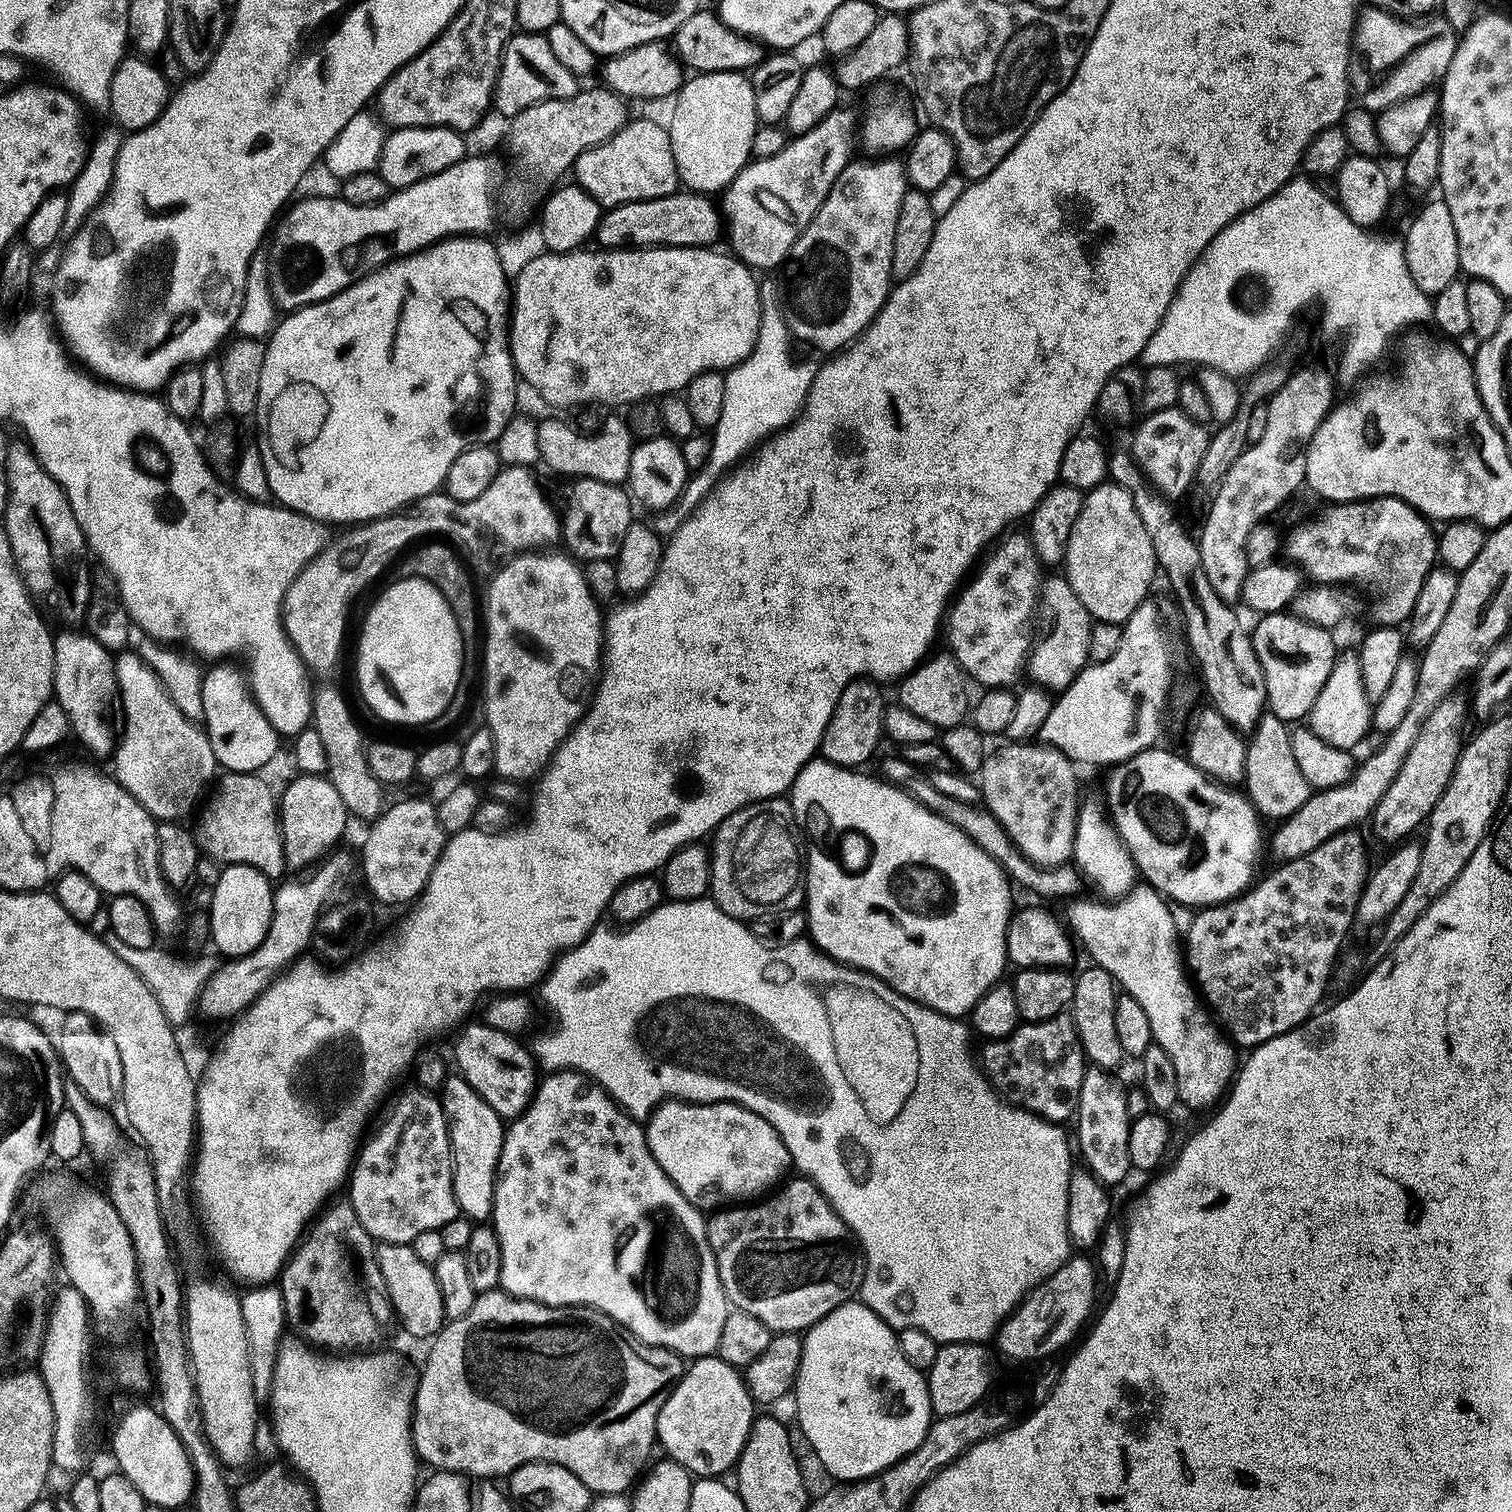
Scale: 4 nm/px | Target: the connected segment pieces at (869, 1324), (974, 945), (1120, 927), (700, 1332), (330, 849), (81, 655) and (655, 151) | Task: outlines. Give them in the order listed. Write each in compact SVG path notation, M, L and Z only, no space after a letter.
M862 1302L838 1306L838 1310L808 1329L803 1341L800 1377L794 1389L796 1420L800 1423L801 1434L808 1439L809 1446L816 1451L821 1466L833 1476L833 1481L869 1480L902 1462L926 1442L926 1434L934 1423L928 1377L906 1362L897 1329L878 1318L874 1310Z
M817 758L810 761L798 774L796 783L792 786L790 799L792 809L796 815L796 823L806 841L806 892L808 888L808 932L810 939L825 956L836 961L837 964L846 964L860 972L867 972L877 976L900 996L912 1000L915 1004L923 1004L925 1008L932 1008L943 1016L964 1018L973 1012L978 1002L986 993L1001 983L1000 975L1004 967L1009 967L1008 937L1001 934L1012 923L1014 907L1012 908L1013 883L1000 863L982 846L975 844L958 826L950 826L946 818L934 814L926 806L922 806L908 795L903 788L896 788L875 775L863 776L865 773L851 768L839 768L829 760Z
M1138 884L1123 900L1103 902L1078 900L1066 914L1067 927L1073 939L1084 946L1097 967L1105 969L1119 987L1142 1006L1150 1020L1153 1041L1167 1053L1176 1068L1179 1103L1202 1110L1217 1105L1227 1093L1236 1074L1235 1047L1225 1038L1221 1029L1210 1020L1211 1015L1203 1004L1191 977L1188 975L1182 936L1174 923L1171 905L1149 884Z
M565 1070L563 1072L554 1072L545 1075L543 1079L539 1081L536 1096L532 1100L531 1106L524 1111L523 1116L519 1116L517 1120L511 1121L504 1138L504 1149L502 1150L500 1171L496 1182L496 1209L492 1212L492 1220L494 1221L496 1236L502 1246L502 1278L500 1279L500 1288L507 1292L509 1296L513 1296L519 1300L538 1302L539 1304L545 1304L551 1308L593 1308L601 1312L603 1316L611 1318L621 1329L625 1328L625 1330L628 1331L625 1333L627 1333L629 1337L639 1340L641 1344L648 1344L652 1348L665 1348L692 1362L703 1360L706 1356L714 1356L719 1353L720 1343L722 1342L722 1329L726 1327L726 1318L730 1311L730 1305L728 1303L728 1295L724 1293L722 1278L718 1274L716 1252L712 1249L708 1241L708 1220L706 1219L705 1213L701 1211L701 1209L693 1206L678 1190L678 1186L664 1173L662 1166L658 1166L658 1162L654 1158L654 1154L648 1145L648 1133L642 1127L641 1121L632 1119L600 1085L588 1079L583 1072Z
M300 774L297 777L285 790L284 796L282 792L279 819L283 831L287 871L292 874L304 874L315 869L321 861L332 856L341 847L340 839L348 832L350 817L346 810L346 802L342 802L342 794L334 790L327 775Z
M64 630L55 637L56 665L54 666L55 703L70 714L72 736L80 739L96 756L111 757L118 745L115 712L121 707L119 680L113 653L101 646L87 631Z
M633 119L612 140L582 153L574 165L579 187L600 203L601 209L617 208L630 202L672 196L681 187L669 129L652 120Z

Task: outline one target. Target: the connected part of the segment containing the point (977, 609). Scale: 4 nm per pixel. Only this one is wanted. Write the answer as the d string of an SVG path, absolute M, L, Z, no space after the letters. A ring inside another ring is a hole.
M1005 535L995 545L996 553L983 561L984 569L964 593L959 593L960 601L958 596L946 616L951 655L965 677L969 681L977 680L984 690L1008 690L1016 686L1012 684L1025 675L1034 647L1032 620L1034 624L1038 616L1042 561L1027 535L1012 535Z

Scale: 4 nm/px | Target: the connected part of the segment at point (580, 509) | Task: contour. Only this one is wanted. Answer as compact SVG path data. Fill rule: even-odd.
M579 478L573 479L572 484L564 492L564 512L562 508L562 540L566 545L568 543L567 551L571 553L577 561L587 562L593 564L594 562L602 562L603 560L615 561L616 557L620 555L622 550L622 542L626 542L626 534L630 534L630 526L634 523L634 516L632 516L632 508L634 509L634 501L627 491L619 484L607 484L606 482L598 482L597 480L581 480Z

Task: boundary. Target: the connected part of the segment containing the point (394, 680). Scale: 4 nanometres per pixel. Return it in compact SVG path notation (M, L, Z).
M407 579L390 585L369 610L364 620L364 633L360 636L360 653L356 656L356 680L369 710L378 719L388 724L401 724L404 728L416 728L419 724L434 723L439 716L441 719L461 691L466 641L462 626L440 589L429 580Z

